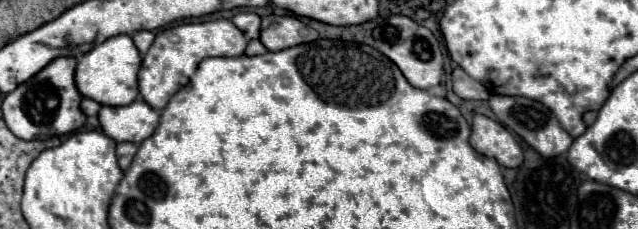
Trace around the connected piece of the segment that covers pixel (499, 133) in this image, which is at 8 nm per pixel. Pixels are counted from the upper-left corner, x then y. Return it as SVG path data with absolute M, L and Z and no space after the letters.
M475 115L473 119L471 147L509 169L517 169L523 163L523 151L515 137L501 123L485 115Z

